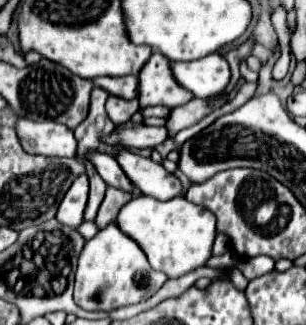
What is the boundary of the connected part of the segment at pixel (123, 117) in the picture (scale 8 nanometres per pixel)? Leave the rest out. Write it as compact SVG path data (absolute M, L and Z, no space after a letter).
M109 95L107 99L107 115L111 117L111 121L115 125L119 123L125 123L131 119L133 113L137 113L139 109L139 101L127 101L127 99L121 99L121 97L115 97L115 95Z

